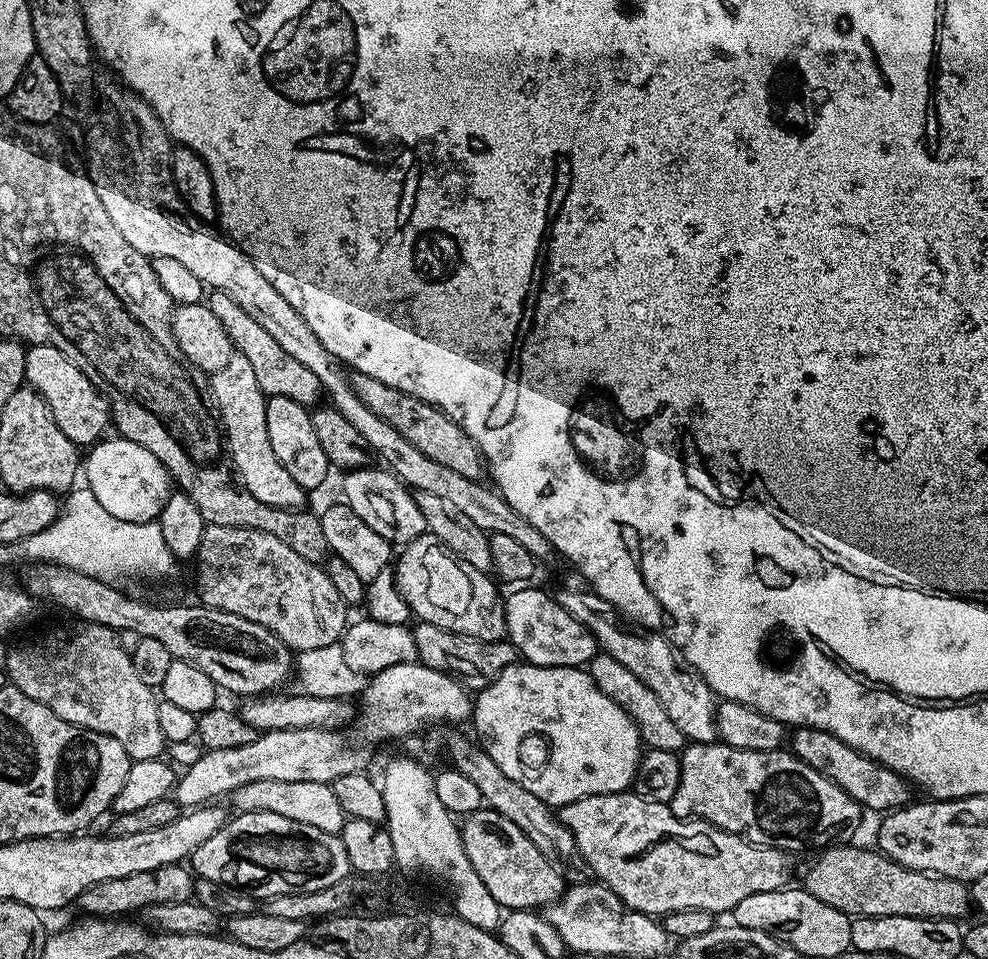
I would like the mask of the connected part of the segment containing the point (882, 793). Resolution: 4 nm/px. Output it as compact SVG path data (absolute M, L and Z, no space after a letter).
M797 727L793 732L796 733L793 736L791 733L790 736L792 755L806 762L808 766L814 766L818 774L830 778L830 782L846 790L846 794L850 794L850 798L854 798L854 802L859 804L861 809L868 811L869 808L872 812L887 814L897 808L905 807L913 799L914 788L909 781L899 776L894 770L882 766L874 758L846 746L842 738L834 738L834 734L817 728Z

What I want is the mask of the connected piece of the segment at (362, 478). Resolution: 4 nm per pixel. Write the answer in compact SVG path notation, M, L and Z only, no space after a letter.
M369 466L349 471L345 475L348 477L344 480L343 499L352 507L354 514L358 514L358 518L362 518L366 526L370 526L370 530L382 534L382 538L386 538L393 545L403 546L425 535L428 532L428 523L415 495L391 470L376 467Z

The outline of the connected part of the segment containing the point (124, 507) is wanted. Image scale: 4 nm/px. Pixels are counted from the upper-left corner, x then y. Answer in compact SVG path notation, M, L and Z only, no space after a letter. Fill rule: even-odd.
M123 438L116 440L101 439L91 445L92 452L82 464L82 476L86 479L86 486L114 514L114 518L122 518L126 522L146 522L156 520L166 506L168 497L174 491L174 481L168 470L138 442L130 442Z

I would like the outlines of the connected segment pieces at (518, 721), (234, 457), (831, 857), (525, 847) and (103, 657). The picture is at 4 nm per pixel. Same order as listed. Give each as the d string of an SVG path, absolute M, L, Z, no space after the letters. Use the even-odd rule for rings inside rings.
M517 662L506 666L506 670L502 670L502 674L498 674L492 680L487 681L483 685L484 688L474 696L472 706L471 727L476 727L474 731L475 739L486 754L490 754L490 758L494 758L494 766L498 766L498 770L502 770L502 774L506 774L506 778L514 778L514 782L518 782L518 786L526 786L526 790L530 790L530 794L542 798L542 802L553 806L563 806L573 804L576 800L581 800L587 796L594 794L610 794L611 792L627 792L633 787L634 781L638 776L640 767L640 758L642 755L642 741L640 738L640 729L636 727L636 723L626 714L626 710L622 710L622 706L618 706L618 702L614 702L602 694L602 690L598 690L598 686L588 675L583 667L578 668L543 668L537 664L527 662Z
M234 354L230 358L230 362L226 366L222 366L222 370L211 373L210 380L212 380L210 396L214 401L214 408L222 425L223 435L226 437L226 452L244 491L254 494L254 498L258 498L258 502L266 502L275 508L303 509L306 489L290 476L290 470L286 470L286 466L282 466L282 462L278 462L278 454L274 454L274 446L270 446L270 434L266 424L268 402L264 391L258 386L258 378L254 376L254 369L250 366L250 362L246 357Z
M829 846L819 853L820 856L808 868L802 887L814 894L826 906L842 910L850 918L858 916L901 916L902 918L926 918L927 920L963 921L963 916L970 912L970 888L963 880L933 876L931 872L919 872L903 868L879 850L868 848L848 848L852 846Z
M485 806L463 817L459 829L470 866L478 870L478 878L486 882L486 890L494 894L501 909L540 910L563 894L566 887L563 871L548 860L546 854L510 822L510 818L502 818L502 814Z
M87 622L72 623L76 624L69 628L60 628L57 632L48 632L41 640L28 640L9 650L3 667L8 673L11 687L22 690L22 694L26 694L26 698L34 698L34 702L42 702L42 706L54 710L58 718L74 726L88 728L92 732L106 734L122 742L126 754L133 761L163 757L166 741L162 734L162 725L158 722L157 693L148 688L146 682L138 679L134 662L124 648L124 641L117 629Z

